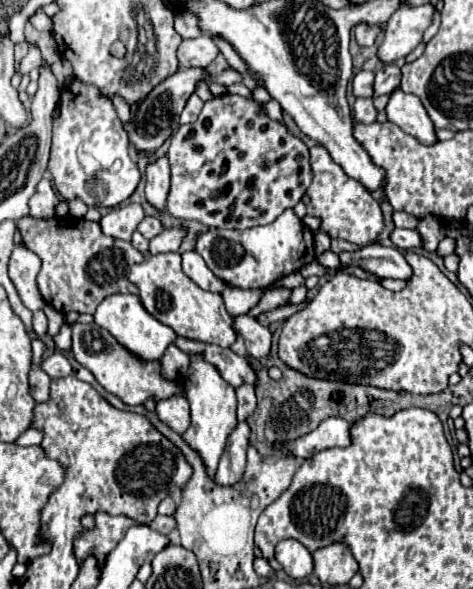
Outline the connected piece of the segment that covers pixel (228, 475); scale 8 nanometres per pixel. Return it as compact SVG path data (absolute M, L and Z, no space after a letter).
M237 423L233 433L229 435L229 441L225 445L225 453L219 461L215 481L221 485L233 485L235 481L241 479L243 467L245 467L245 453L249 447L249 425L247 423Z

